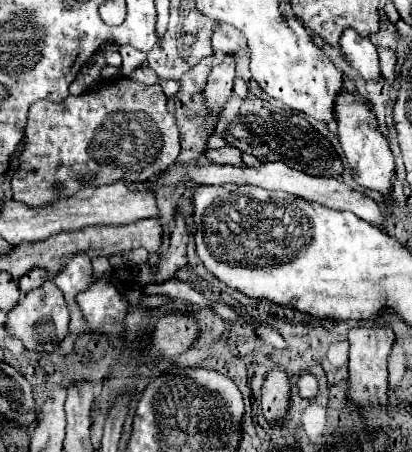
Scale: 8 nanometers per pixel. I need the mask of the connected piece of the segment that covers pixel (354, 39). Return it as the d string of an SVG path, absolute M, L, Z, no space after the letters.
M347 28L339 38L339 46L345 62L351 68L355 68L365 80L373 80L373 82L379 80L381 76L379 56L377 56L377 48L369 38L355 34L353 28Z

